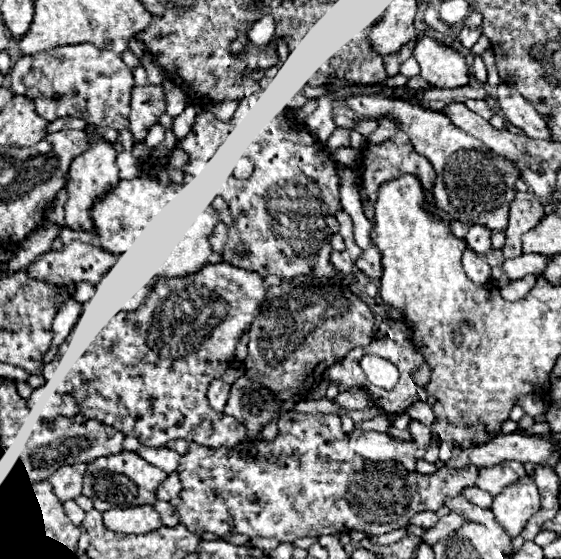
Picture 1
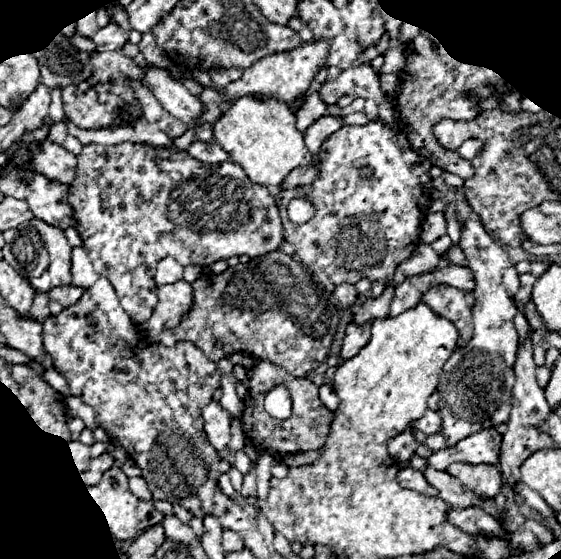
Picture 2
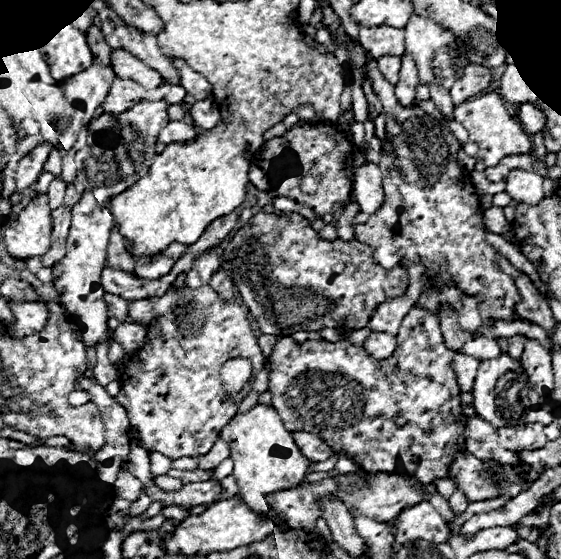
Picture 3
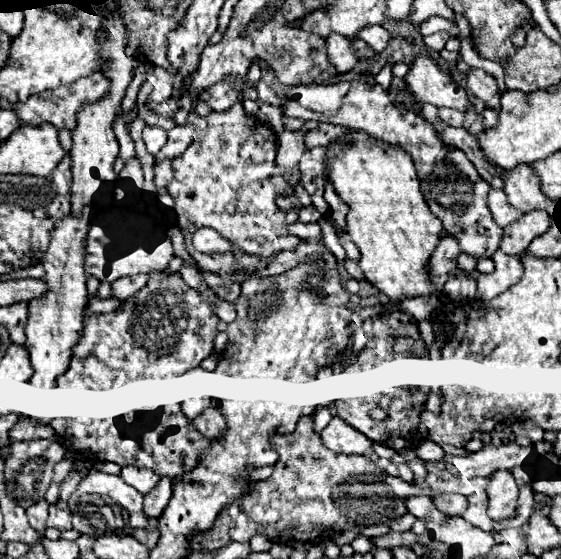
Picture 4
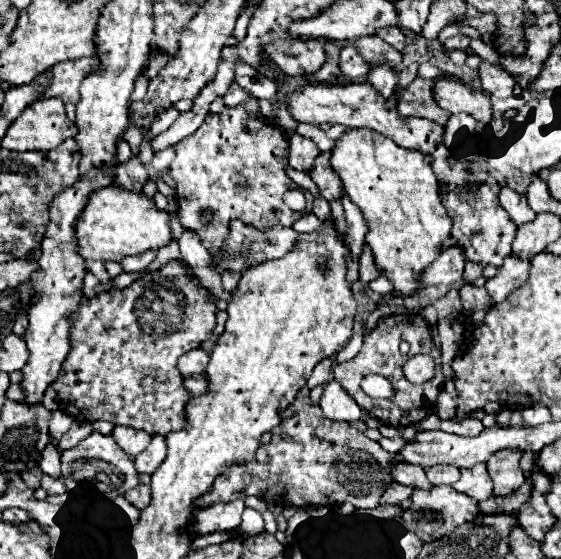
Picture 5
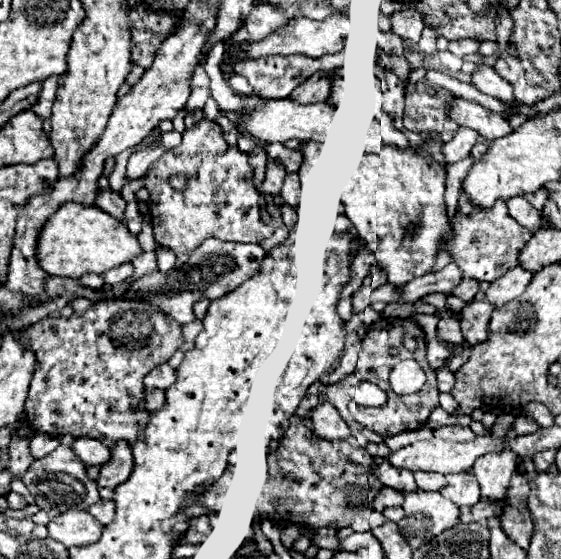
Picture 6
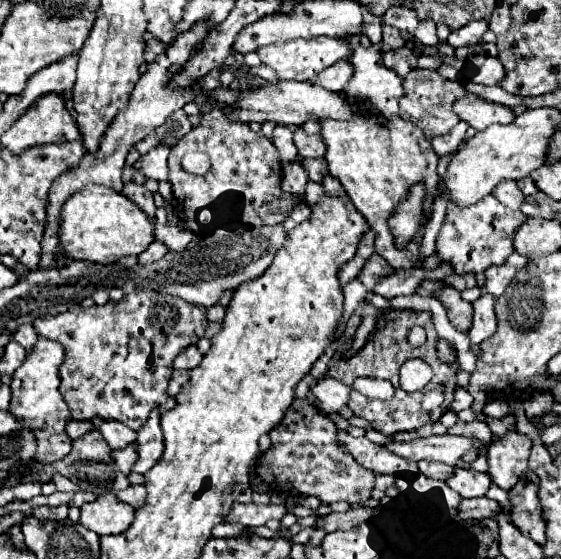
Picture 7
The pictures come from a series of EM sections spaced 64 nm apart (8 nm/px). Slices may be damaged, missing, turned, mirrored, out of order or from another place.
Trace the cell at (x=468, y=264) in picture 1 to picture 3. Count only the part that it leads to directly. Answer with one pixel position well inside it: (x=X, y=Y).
(x=206, y=113)

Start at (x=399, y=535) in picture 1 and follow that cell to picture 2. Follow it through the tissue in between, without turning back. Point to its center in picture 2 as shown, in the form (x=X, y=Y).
(x=137, y=487)

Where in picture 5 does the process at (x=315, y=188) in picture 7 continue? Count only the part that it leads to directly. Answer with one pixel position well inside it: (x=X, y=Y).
(x=322, y=208)

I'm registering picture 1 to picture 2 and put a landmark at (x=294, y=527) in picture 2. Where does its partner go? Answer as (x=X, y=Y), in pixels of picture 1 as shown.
(x=484, y=415)

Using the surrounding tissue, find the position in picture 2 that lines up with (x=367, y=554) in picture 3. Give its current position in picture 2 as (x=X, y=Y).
(x=130, y=62)

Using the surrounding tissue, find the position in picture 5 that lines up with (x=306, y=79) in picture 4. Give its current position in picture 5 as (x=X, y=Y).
(x=323, y=81)

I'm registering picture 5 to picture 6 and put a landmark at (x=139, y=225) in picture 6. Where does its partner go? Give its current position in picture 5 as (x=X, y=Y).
(x=163, y=208)

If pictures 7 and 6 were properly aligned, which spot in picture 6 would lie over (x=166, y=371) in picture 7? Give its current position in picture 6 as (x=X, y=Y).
(x=134, y=386)

